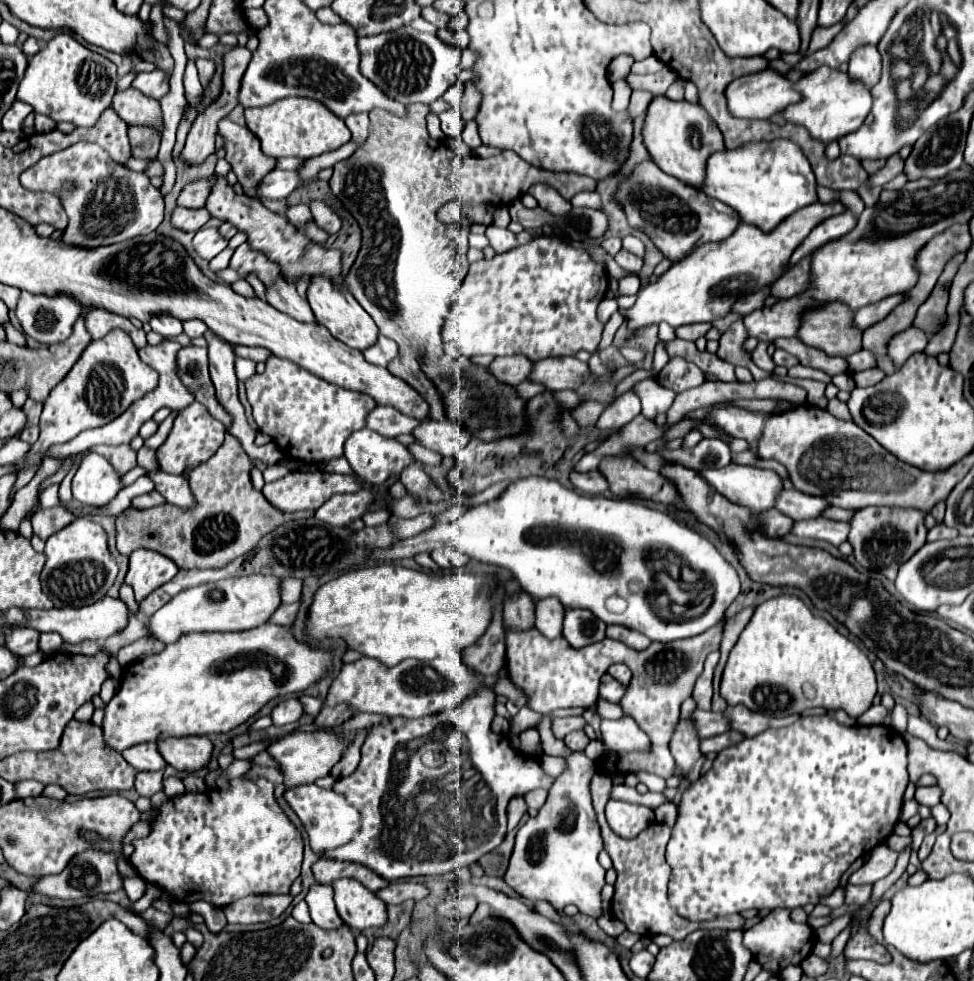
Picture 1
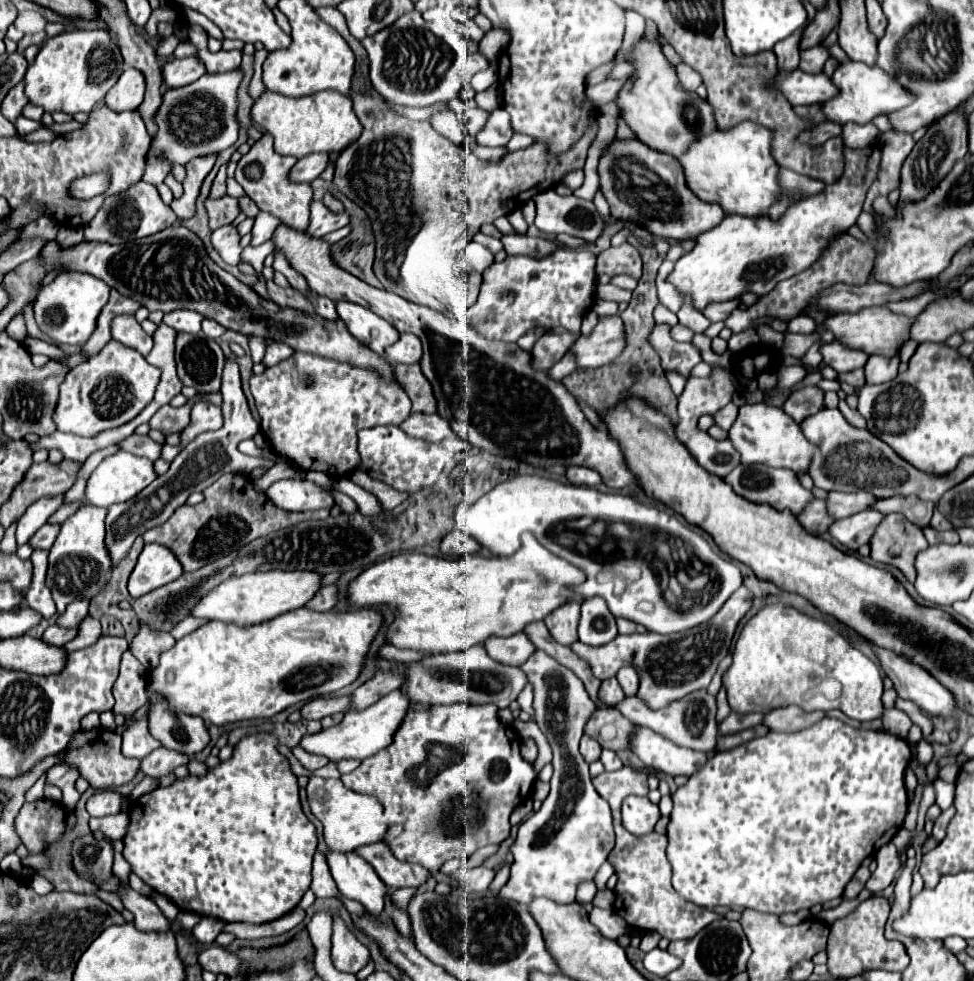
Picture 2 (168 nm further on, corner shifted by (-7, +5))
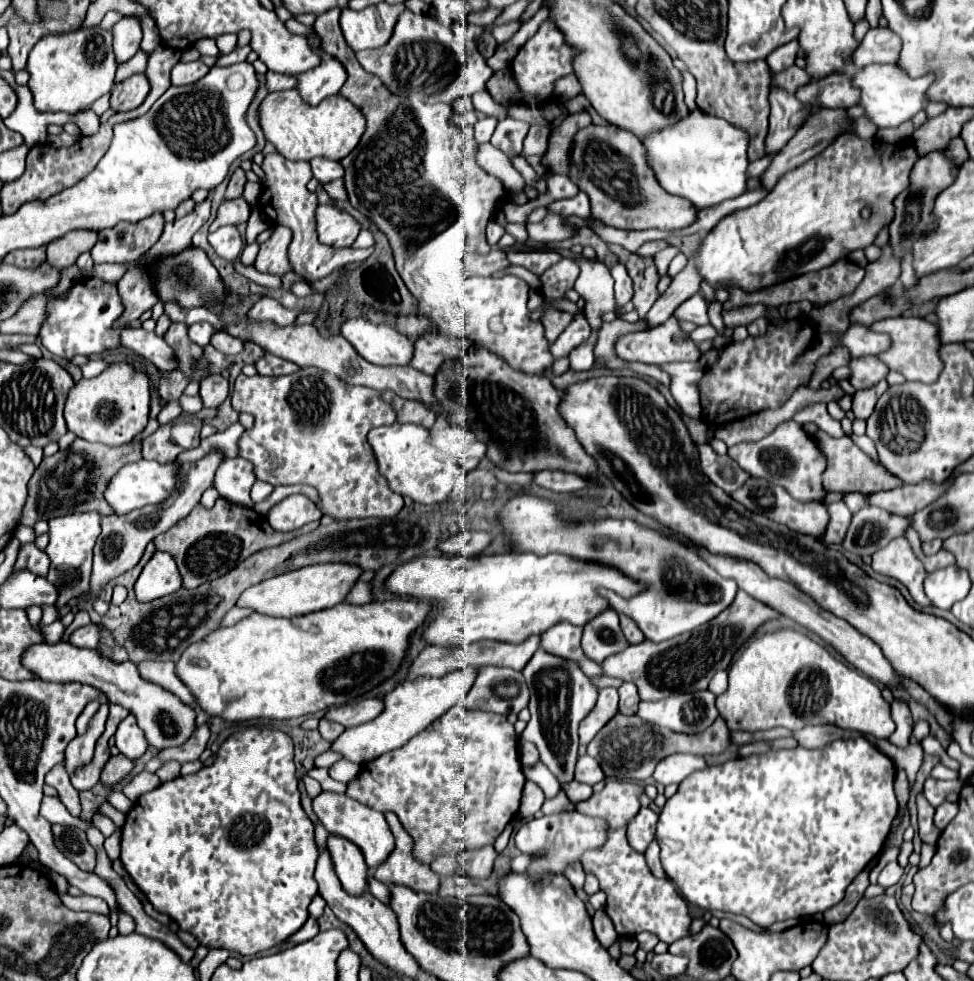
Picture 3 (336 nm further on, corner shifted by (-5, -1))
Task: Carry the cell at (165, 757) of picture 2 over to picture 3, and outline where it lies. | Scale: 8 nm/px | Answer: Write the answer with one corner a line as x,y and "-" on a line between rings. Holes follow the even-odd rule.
203,724
195,730
195,734
179,748
167,748
167,750
161,750
157,756
153,756
145,770
147,772
157,772
157,768
161,768
165,762
179,762
179,764
185,764
185,762
193,762
193,760
199,760
199,756
203,754
205,746
207,746
207,740
209,740
209,728

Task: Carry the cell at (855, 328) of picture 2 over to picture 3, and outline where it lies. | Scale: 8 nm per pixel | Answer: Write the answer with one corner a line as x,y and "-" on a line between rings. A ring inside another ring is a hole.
897,316
897,318
885,318
877,320
869,326
873,332
889,334
891,346
889,350
881,352
877,358
883,360
891,370
903,374
907,380
919,380
919,382
935,382
941,372
941,360
937,356
939,350
939,338
935,336
935,324
915,318
915,316

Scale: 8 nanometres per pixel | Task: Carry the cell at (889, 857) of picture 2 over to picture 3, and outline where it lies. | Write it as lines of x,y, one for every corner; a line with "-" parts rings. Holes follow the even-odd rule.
893,860
893,862
889,862
889,864
881,870
877,884
883,886
883,888
889,888
889,886
895,886
901,876
903,876
903,868
897,864
897,860

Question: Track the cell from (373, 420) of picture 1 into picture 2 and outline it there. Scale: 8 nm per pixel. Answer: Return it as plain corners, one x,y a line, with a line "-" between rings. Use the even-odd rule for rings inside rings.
409,414
401,428
407,434
423,438
427,442
441,442
455,436
449,422
445,422
445,418
441,418
439,414

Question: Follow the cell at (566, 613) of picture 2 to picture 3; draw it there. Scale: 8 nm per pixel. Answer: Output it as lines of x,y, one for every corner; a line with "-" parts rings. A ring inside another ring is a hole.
559,622
555,626
551,626
547,632
541,634
541,648
553,656
565,658
565,660
573,660
579,664
579,668
589,676
601,676
601,668
597,662
589,660
583,650
581,650
581,632
583,628
573,626
569,622

